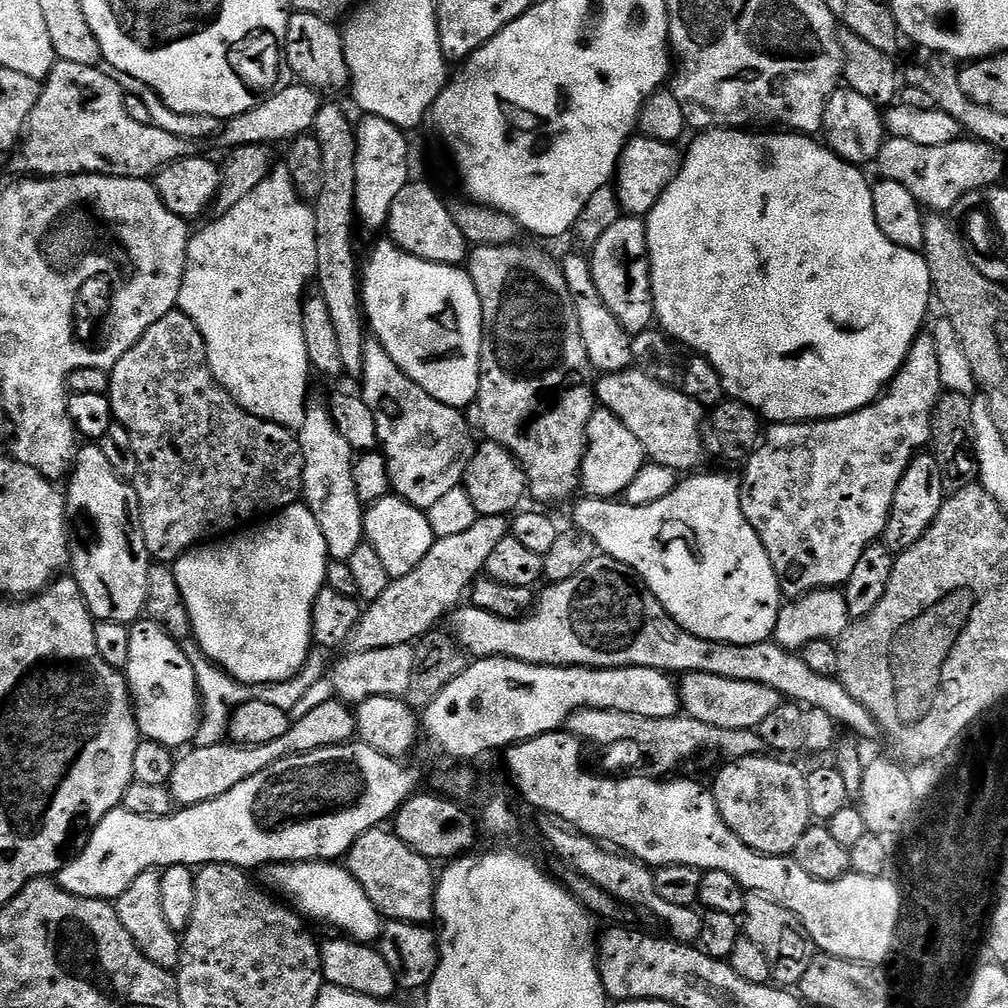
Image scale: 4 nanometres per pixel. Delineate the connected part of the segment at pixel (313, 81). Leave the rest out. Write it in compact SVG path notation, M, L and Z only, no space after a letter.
M293 11L288 17L284 59L287 71L292 71L297 81L307 84L321 94L340 92L349 87L350 77L346 66L344 38L339 27L333 21L318 14L306 14Z

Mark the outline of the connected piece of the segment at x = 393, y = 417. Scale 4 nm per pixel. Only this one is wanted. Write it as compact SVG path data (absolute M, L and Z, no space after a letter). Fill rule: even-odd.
M375 338L366 342L362 383L362 397L373 411L377 424L378 448L388 463L392 492L416 508L426 510L448 491L461 487L466 466L478 447L477 441L472 441L465 413L426 394Z

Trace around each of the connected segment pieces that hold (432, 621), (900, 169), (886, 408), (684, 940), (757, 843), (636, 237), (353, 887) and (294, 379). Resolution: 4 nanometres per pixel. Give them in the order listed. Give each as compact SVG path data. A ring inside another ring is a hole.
M477 516L474 526L466 534L454 534L450 538L437 538L430 546L426 558L402 578L393 580L377 600L363 609L358 626L352 631L350 648L353 652L382 650L403 644L415 645L433 631L440 619L461 607L460 600L469 595L470 589L482 576L486 558L498 547L498 542L510 534L507 516Z
M888 138L878 151L874 167L877 177L906 186L929 213L948 214L962 194L999 185L1003 181L1004 160L997 148L975 138L961 138L946 146L918 146L918 142Z
M921 334L910 346L908 357L904 359L904 365L896 372L896 377L893 378L891 384L884 389L879 398L867 404L865 408L859 408L845 416L837 416L834 420L810 420L795 424L773 423L769 427L772 429L769 432L767 429L763 433L760 443L747 457L748 469L745 470L740 480L740 501L742 502L742 514L746 514L746 522L754 526L758 538L762 538L762 546L766 546L766 552L770 554L770 562L774 562L774 570L780 579L780 590L785 597L805 596L807 592L813 592L819 588L840 588L847 584L855 564L858 563L858 558L862 558L862 550L866 550L883 537L884 528L888 525L888 515L892 513L894 490L898 490L898 482L902 474L907 470L913 456L923 449L920 447L931 441L931 416L941 395L935 338L932 334Z
M549 812L539 817L540 832L544 840L568 863L567 867L580 876L593 880L602 890L615 896L617 901L633 904L641 908L648 916L653 916L660 924L668 927L667 935L678 944L695 945L702 934L703 915L695 907L674 906L658 894L656 885L656 874L648 865L636 860L633 856L627 855L619 850L613 850L605 846L601 841L587 836L586 834L572 828L562 818L558 818Z
M772 754L730 760L710 784L722 822L726 822L728 829L738 834L750 850L763 856L792 856L802 834L814 824L810 794L806 791L807 775L784 760L787 759Z
M621 215L618 222L614 222L614 226L610 226L610 230L606 230L606 234L602 234L602 238L598 238L598 242L590 249L590 259L592 261L592 273L594 274L594 286L598 286L598 294L602 294L602 302L606 302L610 314L614 314L614 318L618 318L618 322L622 322L622 326L630 333L647 332L653 327L656 320L656 307L652 301L652 271L650 270L650 262L648 261L648 225L643 219Z
M307 860L301 864L269 864L263 869L262 875L265 880L263 883L281 901L287 902L299 912L301 917L309 921L321 920L324 924L333 924L340 931L337 933L359 940L362 944L379 941L380 933L384 931L385 917L380 915L366 890L347 867L326 860Z
M286 170L273 171L267 176L238 206L234 206L229 212L223 213L213 224L208 224L200 233L193 235L188 241L188 261L186 262L186 274L182 278L182 290L180 291L179 311L184 312L198 326L202 338L206 342L206 354L208 365L214 374L216 381L234 397L246 411L263 420L274 422L283 428L298 430L304 425L308 416L309 405L304 404L308 396L308 372L313 371L312 364L306 354L306 334L302 334L302 310L304 309L304 297L308 280L316 275L316 263L318 262L318 238L316 237L316 214L311 203L301 199L296 192L291 175Z

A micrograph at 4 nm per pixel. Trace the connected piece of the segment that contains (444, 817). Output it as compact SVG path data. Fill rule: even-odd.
M422 792L410 796L393 817L392 828L396 836L433 862L451 862L469 855L476 844L476 824L471 814L464 812L463 806L456 804L460 802L447 795L435 796L432 792Z

